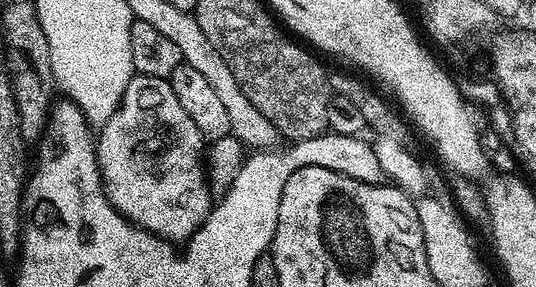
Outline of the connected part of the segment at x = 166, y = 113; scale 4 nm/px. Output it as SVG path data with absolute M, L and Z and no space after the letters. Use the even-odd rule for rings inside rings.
M135 74L129 81L113 117L103 124L97 135L97 150L99 152L99 172L103 178L103 191L109 197L109 201L121 214L135 226L153 233L157 237L166 239L176 245L182 244L190 239L192 233L207 220L207 215L211 212L213 206L213 192L207 182L205 174L205 140L203 134L193 125L193 120L189 113L185 113L185 108L181 106L181 101L177 101L177 93L173 93L170 82L161 77L149 77L148 75Z

